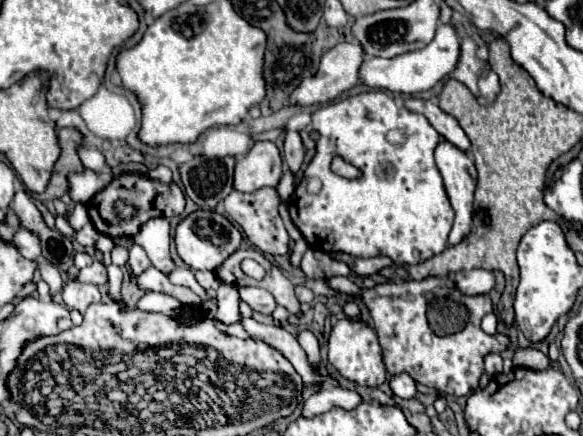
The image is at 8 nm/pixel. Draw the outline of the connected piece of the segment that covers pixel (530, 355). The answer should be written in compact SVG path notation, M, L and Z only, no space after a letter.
M519 346L513 354L513 364L533 368L533 370L545 370L549 366L549 358L537 348L521 348Z

